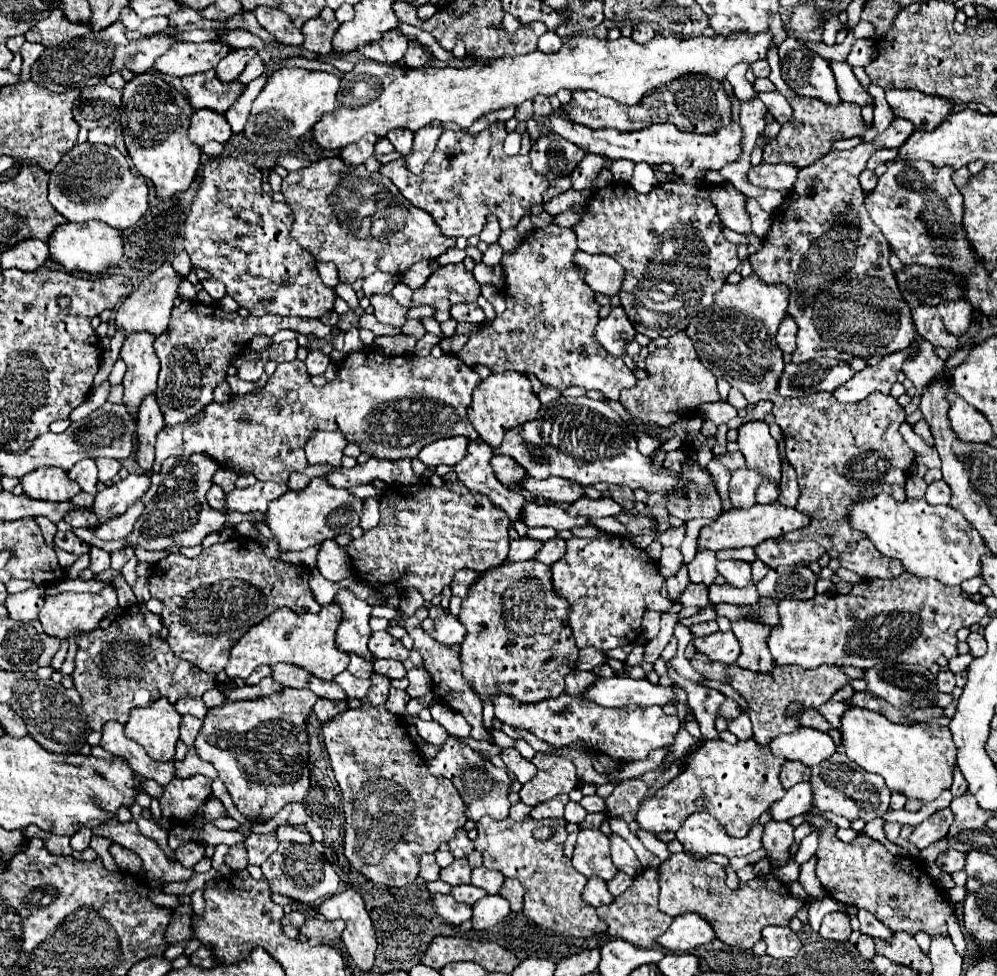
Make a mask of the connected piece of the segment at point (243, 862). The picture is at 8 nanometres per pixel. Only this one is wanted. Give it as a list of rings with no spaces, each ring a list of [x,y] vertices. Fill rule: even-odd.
[[[239,842],[239,844],[233,844],[229,848],[229,852],[225,854],[225,864],[229,864],[235,872],[239,870],[245,870],[247,868],[247,852],[245,852],[245,844]]]

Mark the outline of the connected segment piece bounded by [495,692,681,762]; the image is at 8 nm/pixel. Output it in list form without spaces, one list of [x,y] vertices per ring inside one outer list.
[[[563,692],[561,696],[547,702],[537,702],[535,706],[515,706],[511,698],[495,698],[495,718],[511,728],[525,728],[551,746],[571,746],[581,742],[599,754],[611,756],[615,762],[645,760],[651,750],[673,744],[673,738],[681,728],[679,718],[667,716],[659,706],[605,708],[587,700],[583,692]]]

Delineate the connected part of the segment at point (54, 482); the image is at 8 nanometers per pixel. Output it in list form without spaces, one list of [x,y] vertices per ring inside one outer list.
[[[45,466],[23,476],[21,484],[23,484],[23,492],[29,498],[51,500],[51,502],[71,500],[81,490],[79,484],[69,478],[67,470],[45,468]]]

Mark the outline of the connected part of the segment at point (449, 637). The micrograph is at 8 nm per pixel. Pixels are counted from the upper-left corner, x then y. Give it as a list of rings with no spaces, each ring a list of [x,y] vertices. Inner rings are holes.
[[[447,612],[443,616],[435,618],[435,620],[425,618],[421,622],[421,626],[431,638],[435,638],[437,642],[443,642],[443,644],[461,644],[463,638],[465,638],[463,624],[455,616],[447,614]]]

